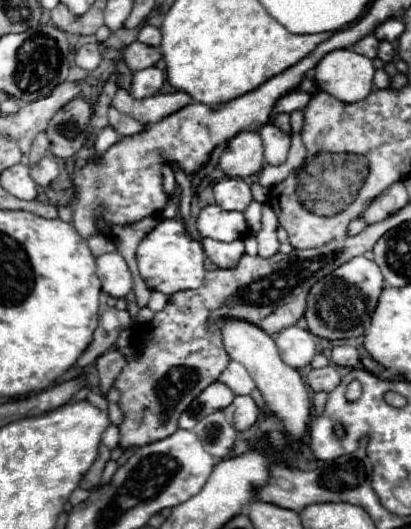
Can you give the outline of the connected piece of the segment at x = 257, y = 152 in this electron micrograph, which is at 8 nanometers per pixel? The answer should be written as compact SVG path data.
M244 130L236 134L224 148L220 156L220 170L226 176L234 178L248 178L262 170L264 156L262 156L262 138L256 132Z

